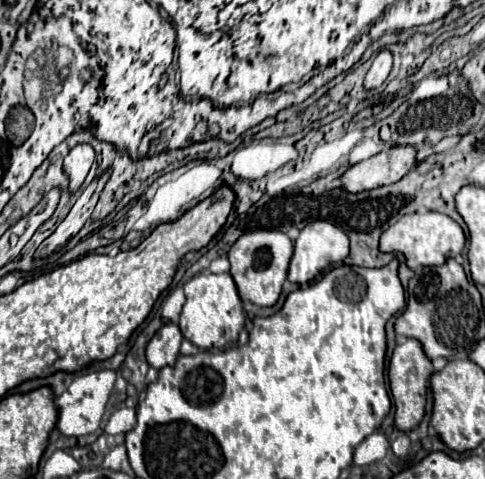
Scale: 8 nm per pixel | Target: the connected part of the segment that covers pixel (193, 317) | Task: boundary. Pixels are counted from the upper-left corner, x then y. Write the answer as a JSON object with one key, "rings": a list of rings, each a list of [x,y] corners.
{"rings":[[[199,273],[189,279],[183,289],[187,297],[179,319],[183,337],[187,337],[199,349],[215,349],[225,347],[227,343],[235,343],[239,331],[245,327],[245,311],[231,273]]]}

